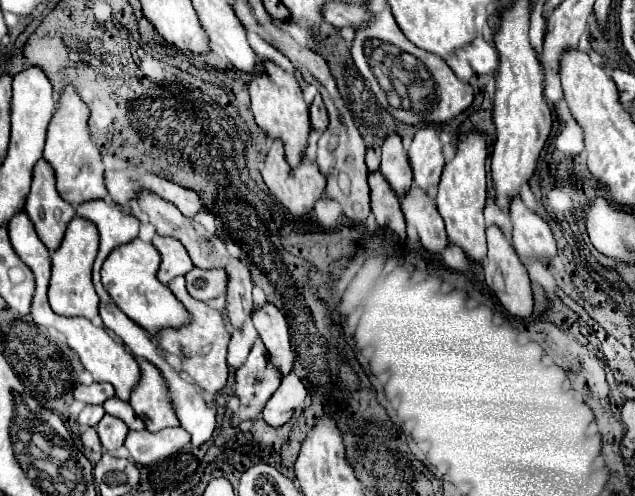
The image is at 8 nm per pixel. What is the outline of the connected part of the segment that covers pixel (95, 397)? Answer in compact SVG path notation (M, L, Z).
M94 382L90 386L78 384L74 388L74 400L80 400L84 404L102 404L112 396L114 396L114 388L108 382Z

